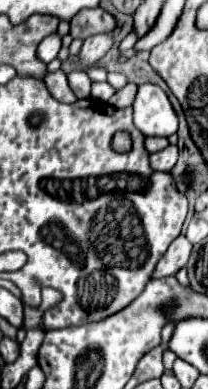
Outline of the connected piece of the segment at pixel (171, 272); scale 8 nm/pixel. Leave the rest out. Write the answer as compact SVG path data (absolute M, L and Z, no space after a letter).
M181 234L171 246L169 250L163 254L163 258L157 262L155 270L153 270L153 278L167 278L167 276L175 276L189 260L191 254L191 244L189 240Z

